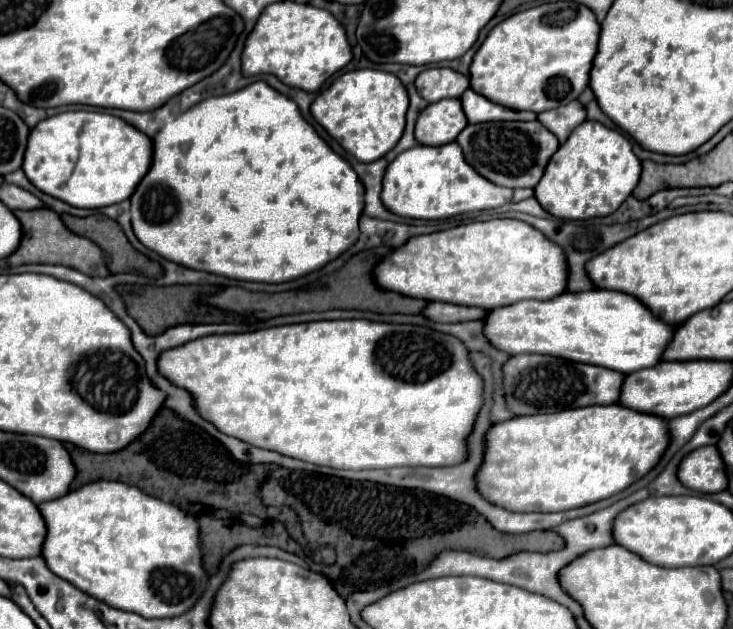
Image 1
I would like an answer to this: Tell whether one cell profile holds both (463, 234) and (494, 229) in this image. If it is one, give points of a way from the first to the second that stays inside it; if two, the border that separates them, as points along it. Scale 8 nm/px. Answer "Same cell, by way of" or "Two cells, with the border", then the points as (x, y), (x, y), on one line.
Same cell, by way of (479, 229)

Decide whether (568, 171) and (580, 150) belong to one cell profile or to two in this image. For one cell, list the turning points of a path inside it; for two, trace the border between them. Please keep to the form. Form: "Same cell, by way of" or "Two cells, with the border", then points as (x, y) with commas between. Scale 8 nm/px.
Same cell, by way of (575, 160)

